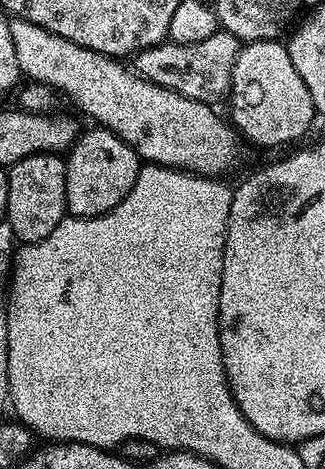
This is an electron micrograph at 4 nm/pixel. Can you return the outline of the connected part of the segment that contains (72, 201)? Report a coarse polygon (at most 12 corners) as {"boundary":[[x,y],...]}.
{"boundary":[[85,128],[67,150],[74,217],[101,217],[134,187],[140,157]]}

